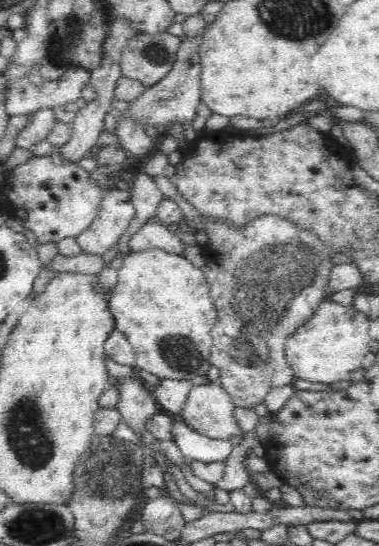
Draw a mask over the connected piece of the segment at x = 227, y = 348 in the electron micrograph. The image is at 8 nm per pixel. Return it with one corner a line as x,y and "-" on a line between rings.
164,176
153,180
158,180
165,194
178,203
186,224
196,233
205,233
209,238
208,244
201,245
200,248
201,255
205,258
202,270
211,285
211,296
217,309
210,363
220,370
219,382
231,396
235,407
255,407
265,401
271,389
295,381
294,372
286,359
284,345
293,331
299,325
303,326
315,314
323,300
329,298
327,285
331,269
336,265
331,260
334,253
313,230
297,226
297,223
281,216
263,214
242,228
225,220
205,218
195,206
174,191
172,180
167,180

